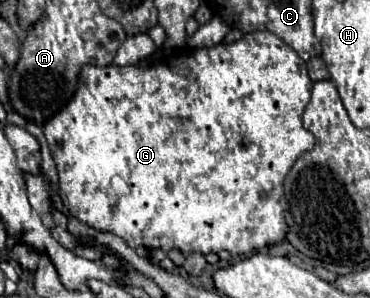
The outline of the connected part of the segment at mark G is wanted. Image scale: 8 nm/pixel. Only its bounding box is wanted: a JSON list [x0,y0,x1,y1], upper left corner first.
[44,31,314,255]

